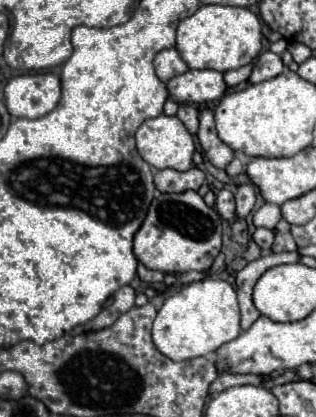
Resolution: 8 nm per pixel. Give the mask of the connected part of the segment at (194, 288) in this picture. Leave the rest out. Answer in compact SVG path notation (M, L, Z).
M204 278L200 282L186 284L180 292L168 296L158 310L154 324L152 324L152 342L154 346L170 360L190 360L198 356L206 356L208 352L218 350L222 344L234 340L240 336L240 310L238 310L238 300L234 288L226 280L218 278Z

